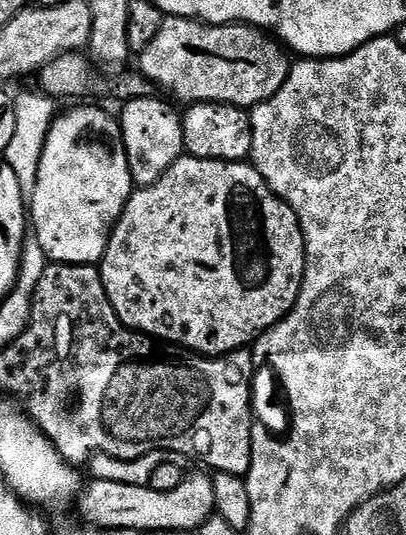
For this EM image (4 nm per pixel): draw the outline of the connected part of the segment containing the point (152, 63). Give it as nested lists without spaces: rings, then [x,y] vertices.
[[[167,17],[159,33],[155,33],[155,41],[151,41],[151,45],[139,53],[139,70],[160,90],[162,87],[163,90],[170,91],[174,100],[182,99],[182,104],[226,103],[232,107],[252,109],[279,93],[283,81],[287,81],[289,76],[291,59],[288,57],[290,58],[286,48],[276,38],[256,27],[240,23],[214,25],[196,19]]]

